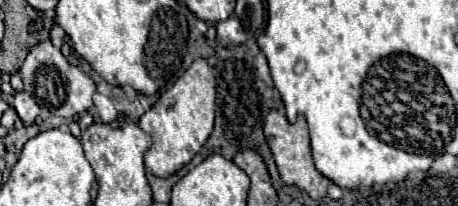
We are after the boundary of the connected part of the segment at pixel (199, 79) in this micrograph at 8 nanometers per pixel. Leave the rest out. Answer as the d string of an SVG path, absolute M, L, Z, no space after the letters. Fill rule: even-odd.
M196 59L186 69L186 73L168 91L164 91L158 101L140 117L138 125L154 141L152 149L146 151L146 169L152 175L166 179L194 159L194 155L204 147L214 129L214 101L214 69L204 59Z

